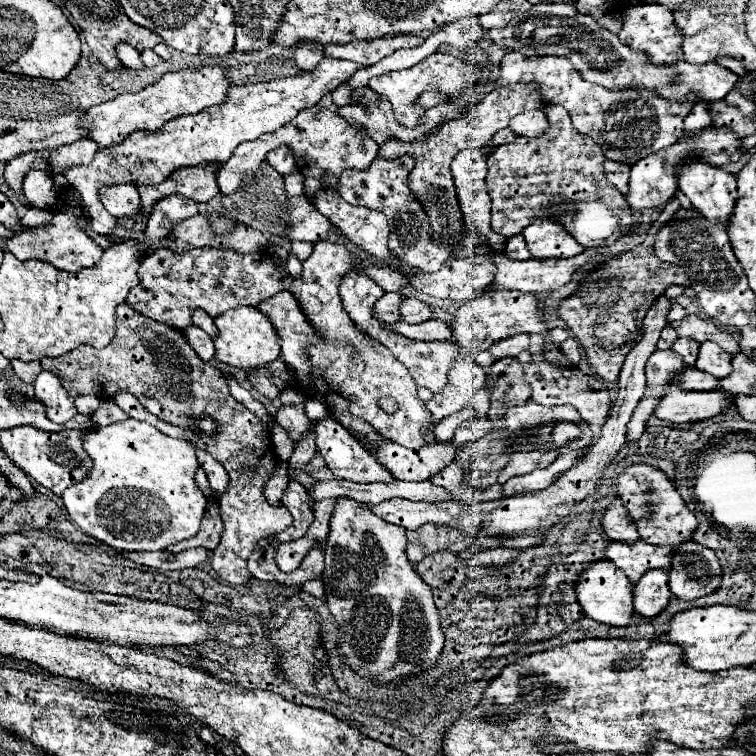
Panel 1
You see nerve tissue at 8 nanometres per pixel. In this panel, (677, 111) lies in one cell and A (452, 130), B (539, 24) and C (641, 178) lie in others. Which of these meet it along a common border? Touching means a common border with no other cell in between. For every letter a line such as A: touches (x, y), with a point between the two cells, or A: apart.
A: touches (524, 83)
B: touches (597, 83)
C: touches (656, 151)

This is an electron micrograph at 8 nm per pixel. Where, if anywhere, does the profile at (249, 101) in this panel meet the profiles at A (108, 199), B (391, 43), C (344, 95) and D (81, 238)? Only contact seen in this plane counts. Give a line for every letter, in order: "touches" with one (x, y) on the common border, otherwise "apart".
A: touches (102, 202)
B: touches (347, 59)
C: touches (338, 86)
D: touches (81, 199)

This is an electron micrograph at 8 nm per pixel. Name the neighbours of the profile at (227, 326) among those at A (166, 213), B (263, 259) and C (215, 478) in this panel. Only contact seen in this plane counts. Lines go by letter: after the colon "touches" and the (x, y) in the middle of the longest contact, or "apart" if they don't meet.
A: apart
B: touches (235, 308)
C: apart

